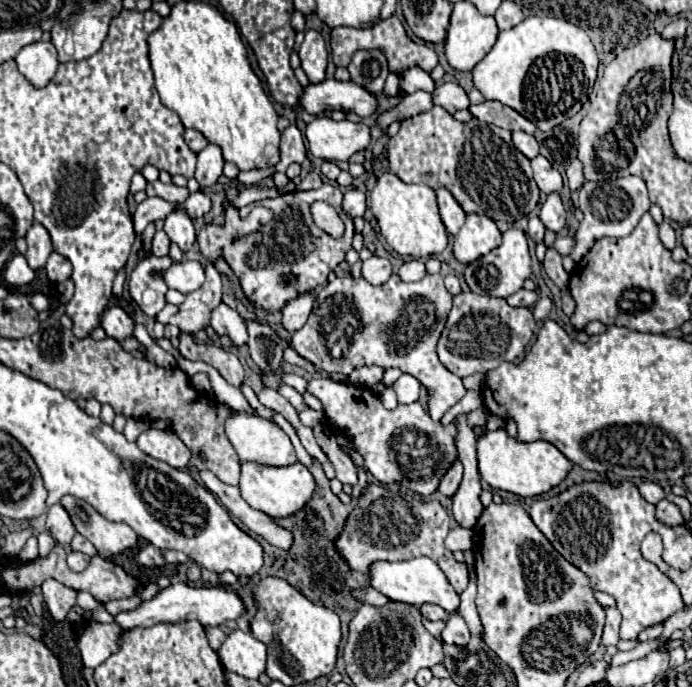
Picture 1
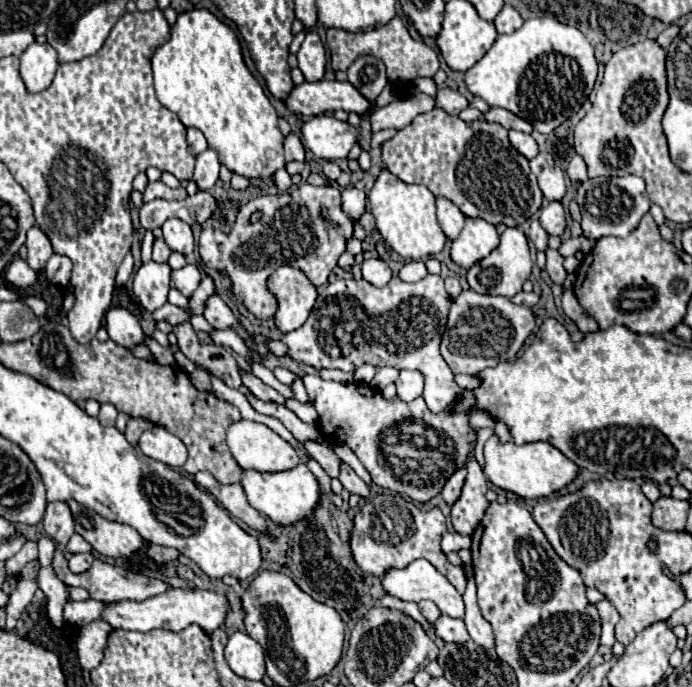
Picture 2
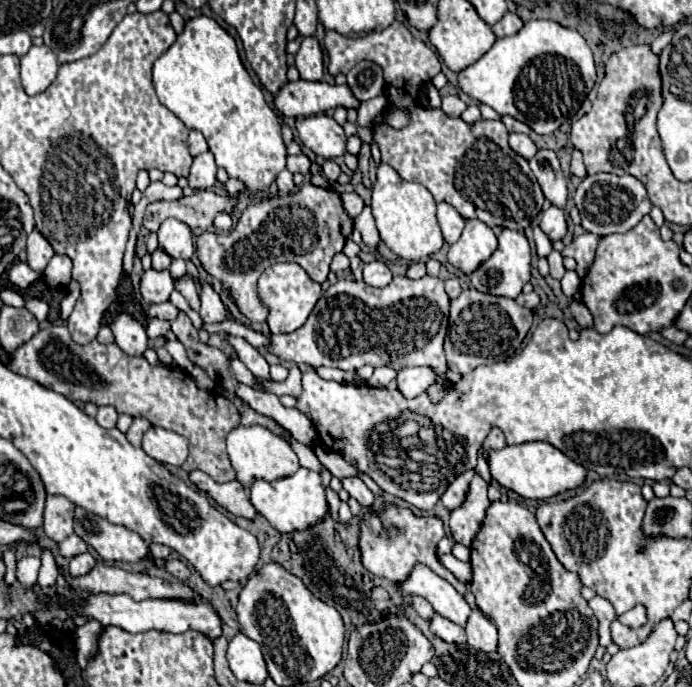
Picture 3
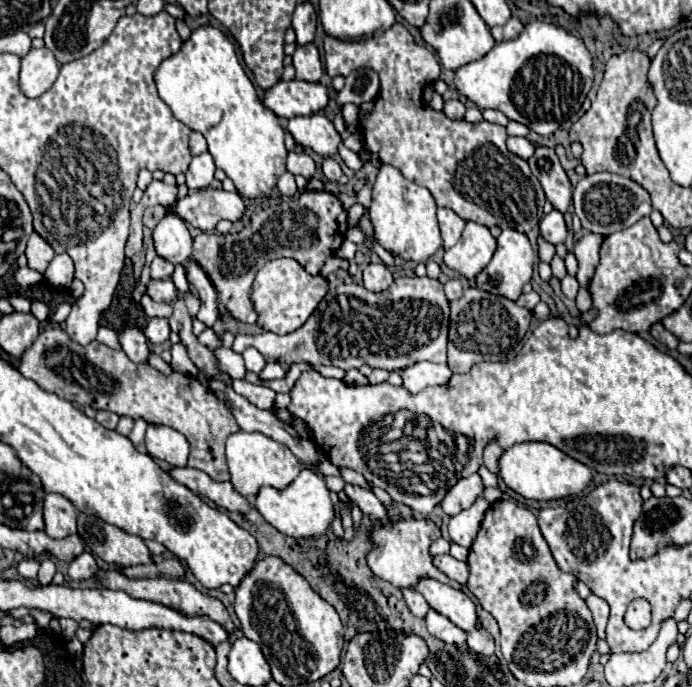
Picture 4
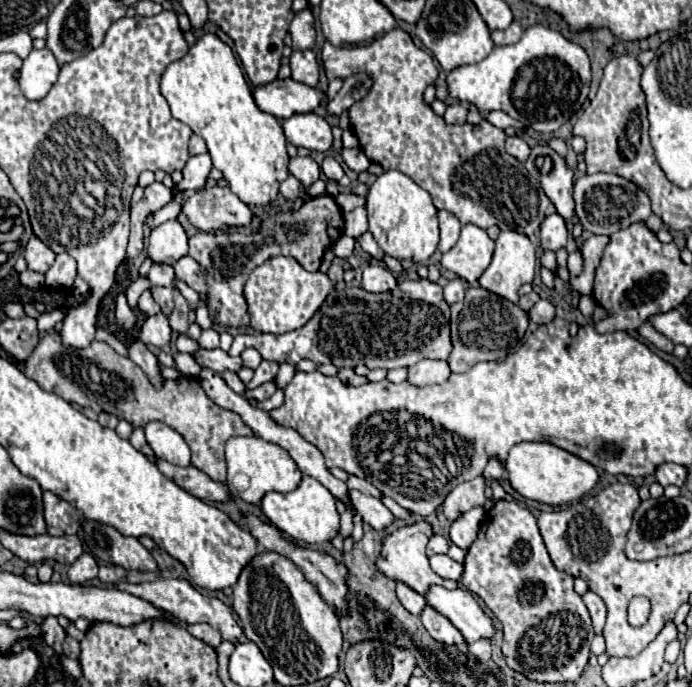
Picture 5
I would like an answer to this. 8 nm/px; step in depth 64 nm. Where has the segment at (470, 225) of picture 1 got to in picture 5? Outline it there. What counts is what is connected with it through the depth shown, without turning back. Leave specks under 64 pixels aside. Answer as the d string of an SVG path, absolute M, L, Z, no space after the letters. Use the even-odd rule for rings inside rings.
M466 224L456 246L442 256L442 266L476 286L480 274L492 260L492 252L494 240L488 236L488 232L480 226Z

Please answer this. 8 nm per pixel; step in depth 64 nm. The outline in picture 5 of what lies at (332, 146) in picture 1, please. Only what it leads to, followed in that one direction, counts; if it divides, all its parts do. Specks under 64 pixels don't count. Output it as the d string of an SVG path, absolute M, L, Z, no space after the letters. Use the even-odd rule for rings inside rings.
M314 112L294 114L288 120L282 120L282 128L288 142L292 142L294 146L302 146L316 152L332 150L334 144L332 126L326 122L326 118Z

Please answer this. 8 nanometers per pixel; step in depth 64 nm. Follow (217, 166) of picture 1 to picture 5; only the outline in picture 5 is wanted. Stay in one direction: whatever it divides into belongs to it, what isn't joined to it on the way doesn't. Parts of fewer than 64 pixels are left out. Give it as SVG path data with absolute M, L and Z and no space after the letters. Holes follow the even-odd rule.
M210 154L190 156L188 164L182 170L184 180L180 184L174 184L174 194L180 192L180 190L200 190L200 188L204 188L206 180L210 176L210 170L212 170Z

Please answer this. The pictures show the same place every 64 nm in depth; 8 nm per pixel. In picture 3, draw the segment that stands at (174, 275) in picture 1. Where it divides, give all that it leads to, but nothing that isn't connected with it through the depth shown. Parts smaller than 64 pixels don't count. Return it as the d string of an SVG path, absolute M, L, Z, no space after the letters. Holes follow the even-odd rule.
M184 274L182 278L176 280L176 290L188 300L188 304L198 310L200 308L200 298L198 298L198 286L196 280L190 274Z

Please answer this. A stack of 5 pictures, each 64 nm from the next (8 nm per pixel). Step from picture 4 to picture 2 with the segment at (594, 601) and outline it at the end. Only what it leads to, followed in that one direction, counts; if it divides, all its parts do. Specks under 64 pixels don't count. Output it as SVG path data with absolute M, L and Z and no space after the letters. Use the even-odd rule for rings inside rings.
M602 600L596 604L598 612L600 612L600 620L602 620L602 638L600 638L600 644L604 646L612 646L616 642L616 636L614 636L614 628L620 620L620 614L616 612L616 608L608 602L608 600Z

